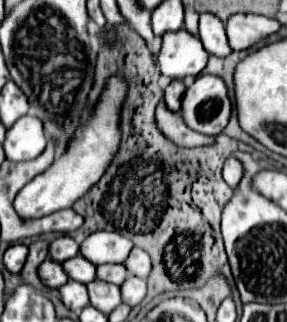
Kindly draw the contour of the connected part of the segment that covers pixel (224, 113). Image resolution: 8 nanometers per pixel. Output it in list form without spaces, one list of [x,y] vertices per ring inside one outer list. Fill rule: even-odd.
[[[199,75],[185,91],[181,115],[193,131],[211,137],[219,135],[231,117],[231,101],[223,79],[217,75]]]

